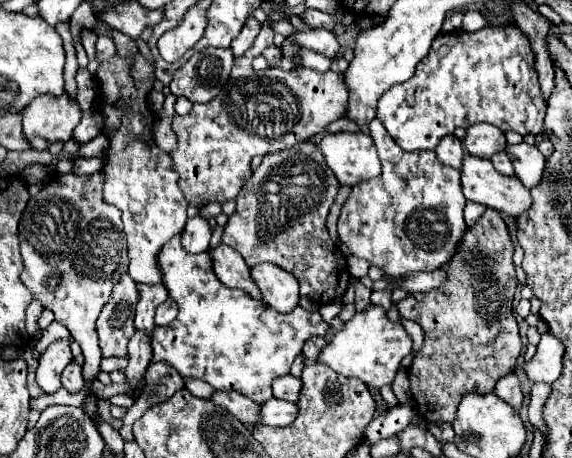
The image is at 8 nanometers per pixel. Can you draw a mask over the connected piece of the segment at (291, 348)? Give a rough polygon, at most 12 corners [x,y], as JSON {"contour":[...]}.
{"contour":[[181,236],[159,252],[179,314],[153,360],[253,402],[329,324],[219,282]]}

